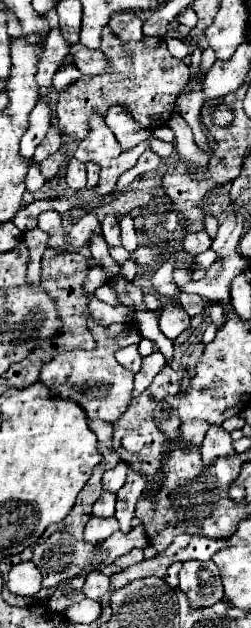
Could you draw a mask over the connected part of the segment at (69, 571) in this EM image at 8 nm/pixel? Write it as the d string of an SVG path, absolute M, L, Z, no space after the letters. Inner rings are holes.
M142 523L126 535L122 531L116 531L112 537L108 537L102 543L76 541L72 535L68 535L64 531L62 533L58 531L58 533L50 535L44 543L36 543L32 547L32 563L42 573L42 587L56 587L64 579L72 579L72 577L78 577L78 575L88 575L90 571L96 571L96 569L102 569L102 567L110 565L116 557L128 553L130 549L134 549L134 547L144 549L146 545L148 545L148 539L146 539L146 531L144 531Z

